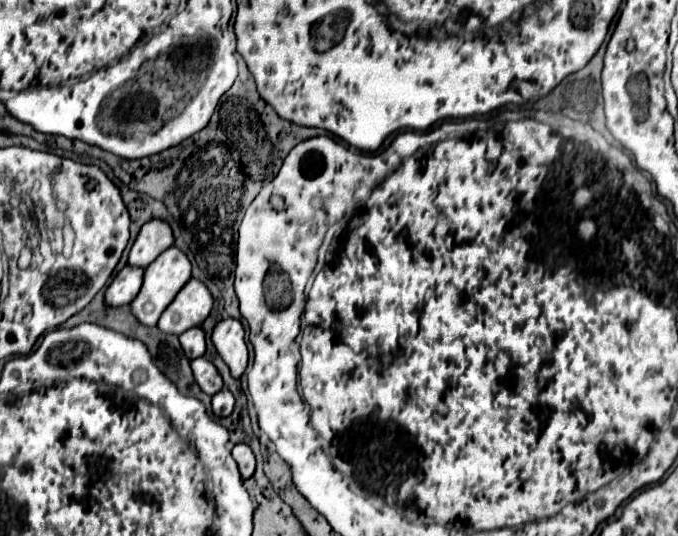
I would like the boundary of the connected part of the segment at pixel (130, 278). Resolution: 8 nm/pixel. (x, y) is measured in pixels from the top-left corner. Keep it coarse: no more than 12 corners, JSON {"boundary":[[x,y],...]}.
{"boundary":[[125,266],[105,292],[107,308],[127,306],[143,282],[143,268]]}

